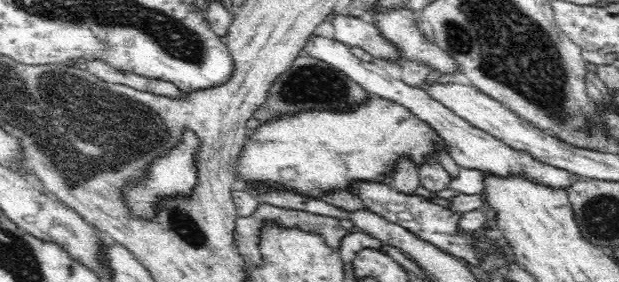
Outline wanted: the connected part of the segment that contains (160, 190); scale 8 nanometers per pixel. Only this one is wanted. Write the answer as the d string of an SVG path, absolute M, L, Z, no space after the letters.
M183 128L183 142L177 144L175 150L171 150L169 156L153 162L153 166L149 168L149 178L143 180L143 184L129 188L127 192L127 202L131 206L131 210L135 212L135 216L141 218L151 218L156 213L155 202L163 196L187 195L197 182L197 172L195 172L195 152L199 148L199 138L197 133L191 128Z

